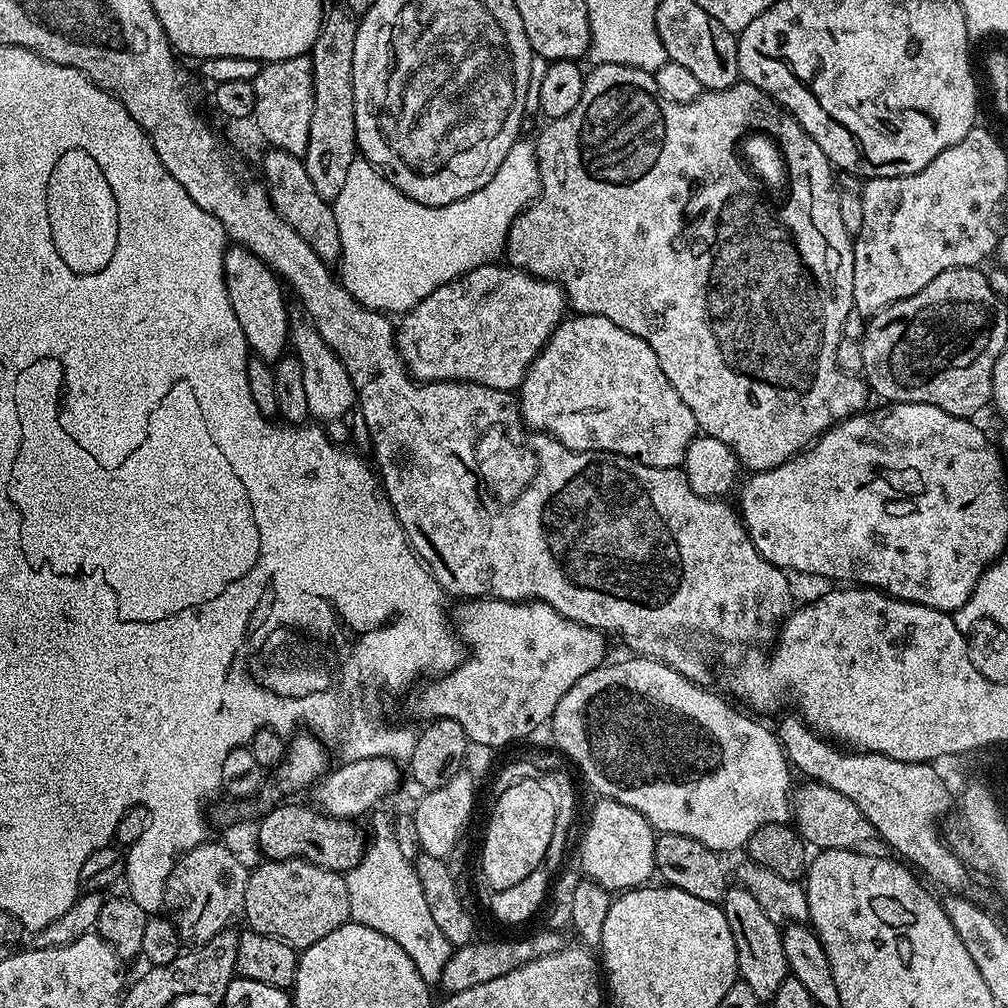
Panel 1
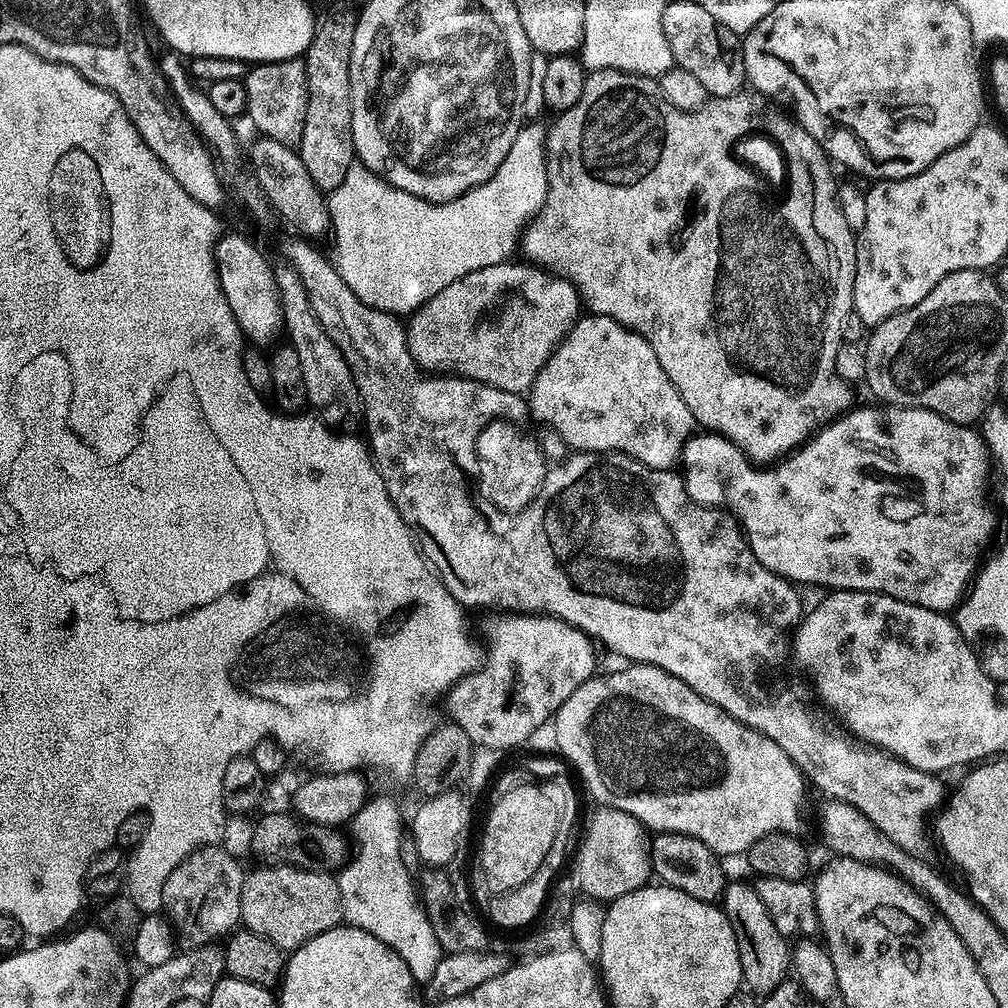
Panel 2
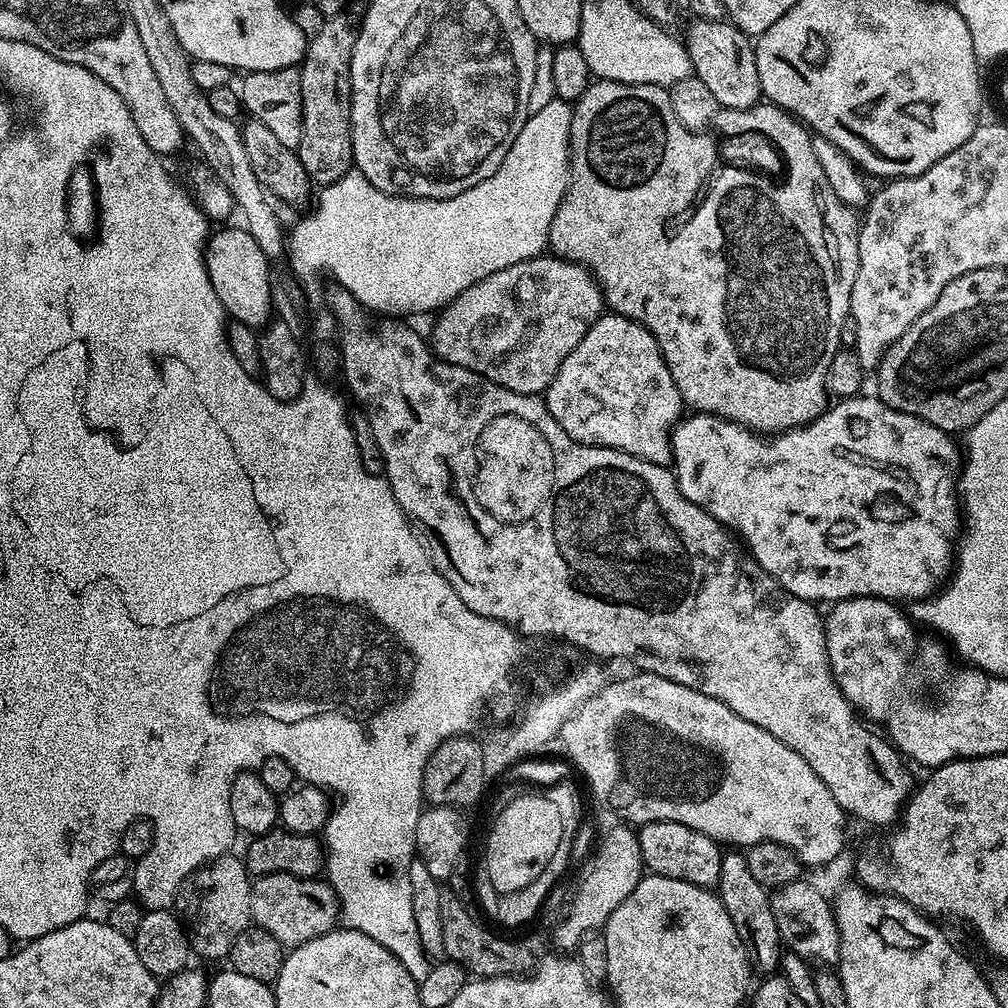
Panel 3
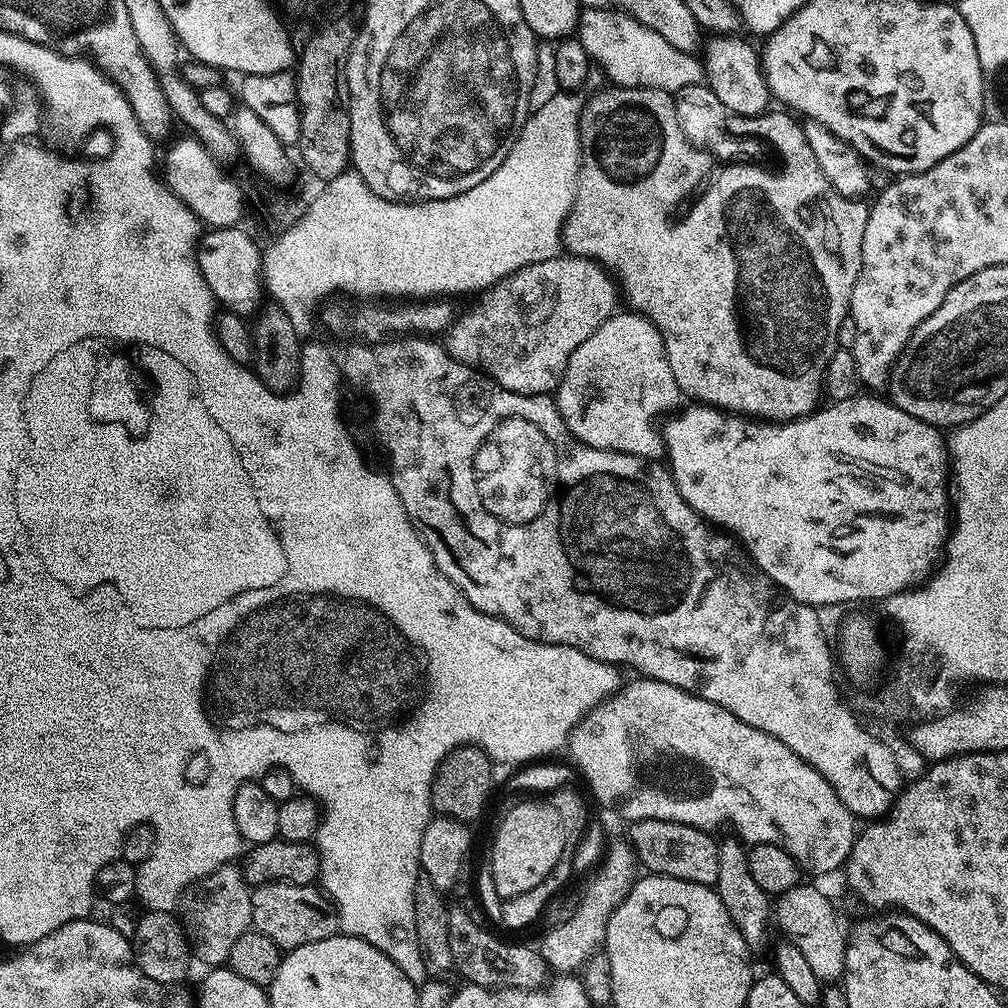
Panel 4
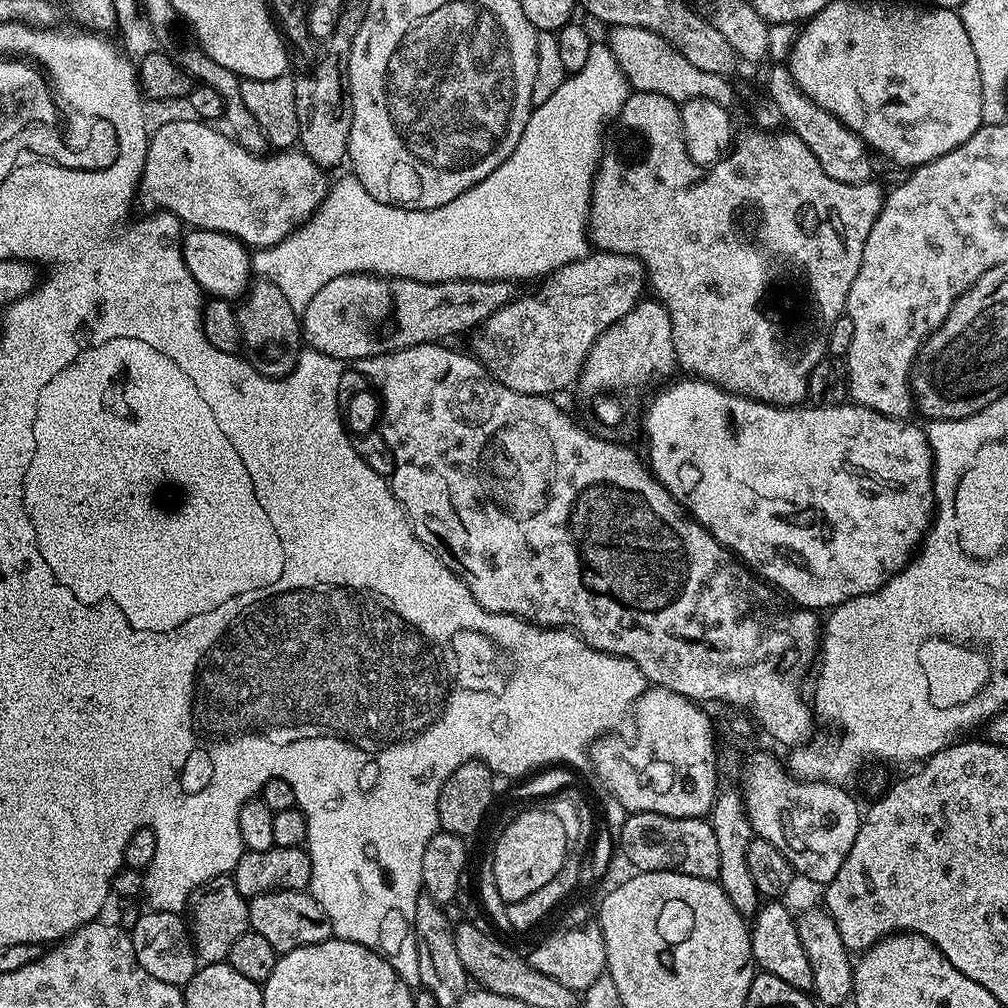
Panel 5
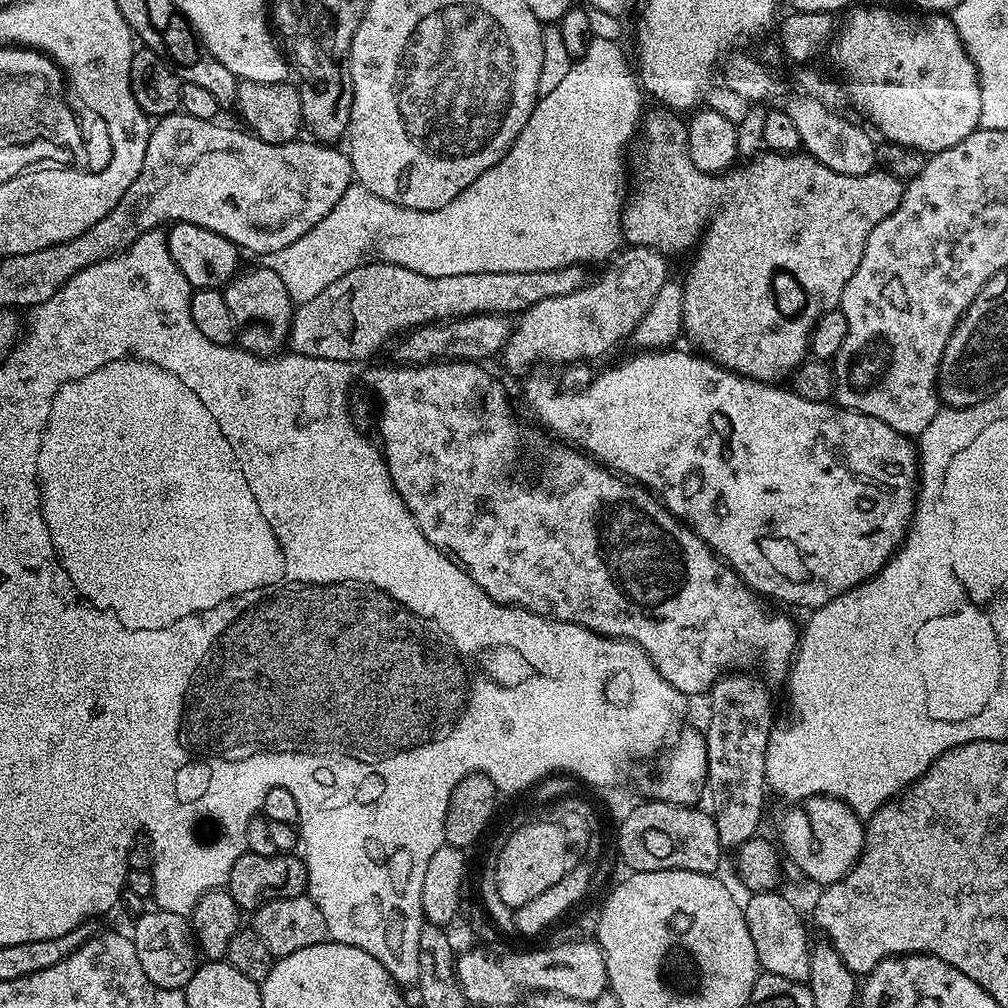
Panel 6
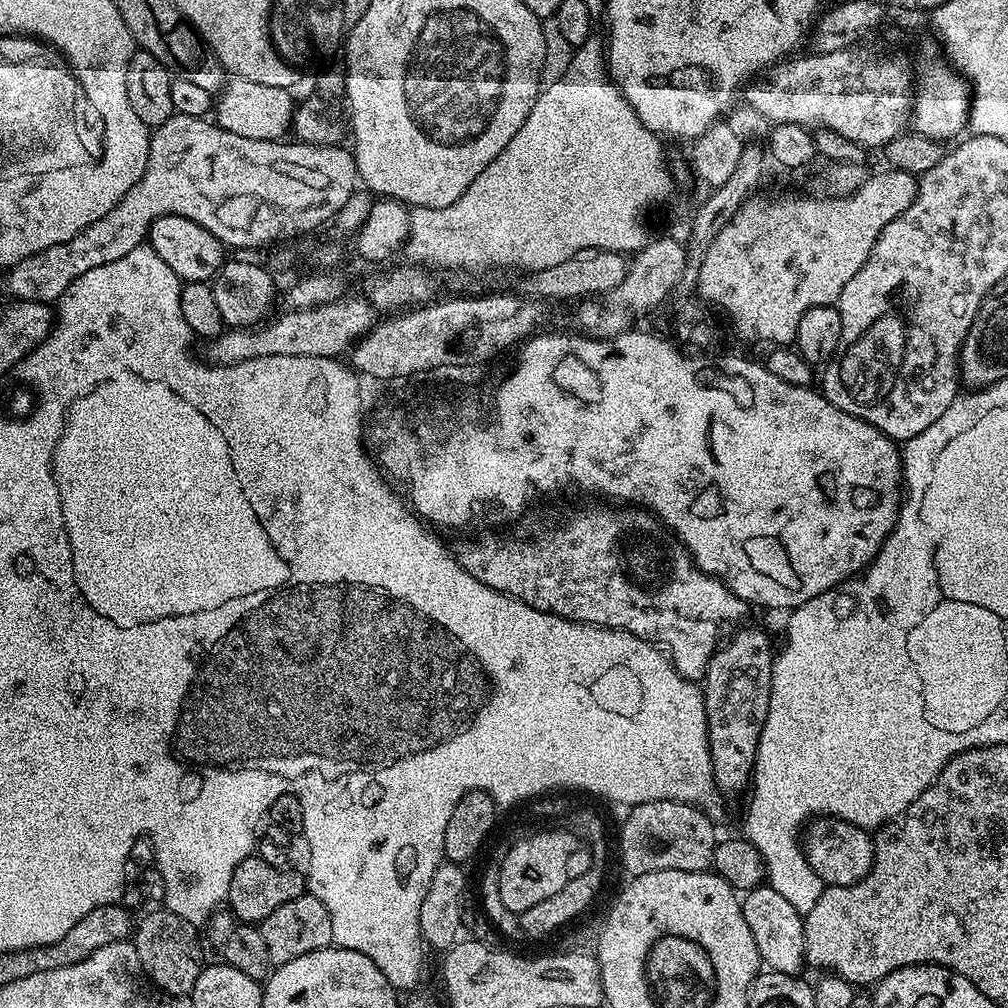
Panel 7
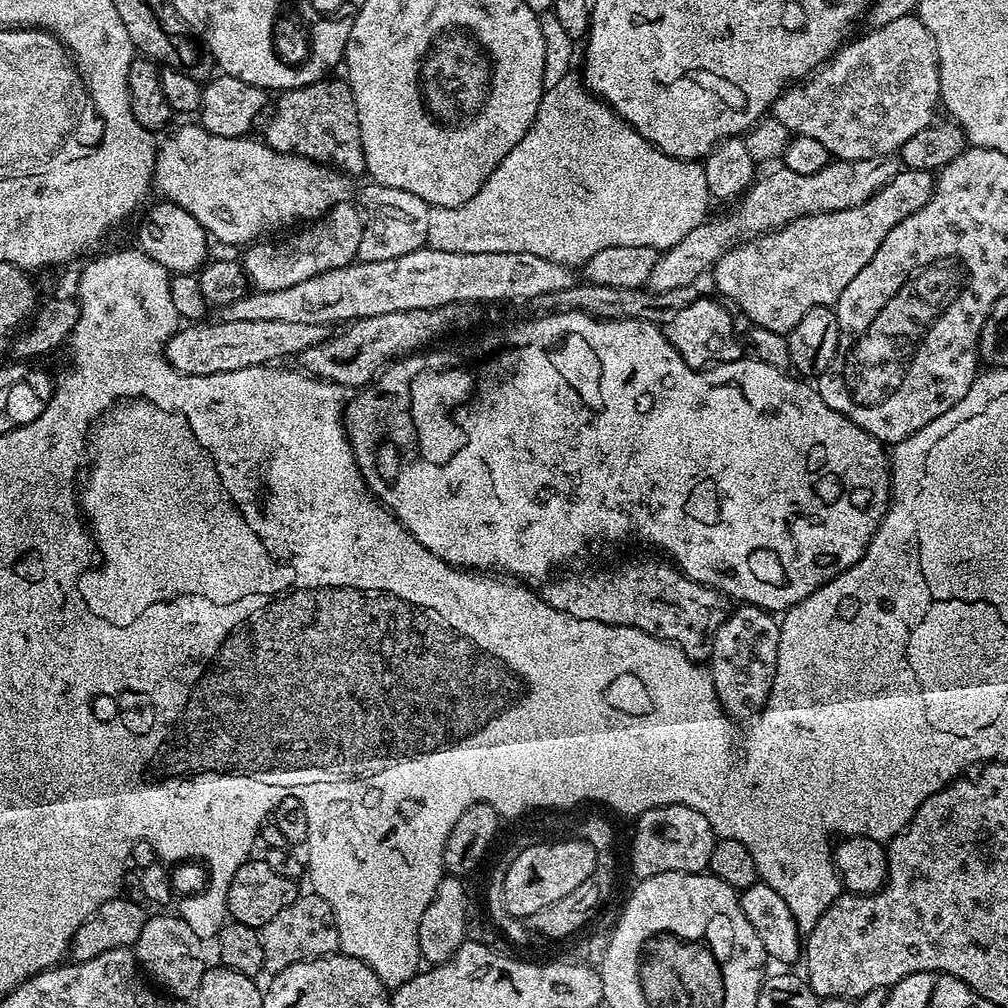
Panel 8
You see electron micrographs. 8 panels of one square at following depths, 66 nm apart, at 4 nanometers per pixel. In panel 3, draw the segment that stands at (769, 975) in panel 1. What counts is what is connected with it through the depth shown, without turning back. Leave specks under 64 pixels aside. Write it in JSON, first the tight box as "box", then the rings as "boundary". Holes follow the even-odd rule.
{"box":[718,851,782,973],"boundary":[[[725,851],[720,861],[722,870],[720,871],[718,895],[722,906],[726,906],[726,914],[730,914],[730,922],[734,922],[734,930],[738,930],[738,938],[742,938],[746,946],[748,962],[757,973],[775,973],[780,968],[782,941],[778,926],[774,922],[769,889],[763,888],[754,879],[754,874],[750,874],[748,857],[743,851]]]}

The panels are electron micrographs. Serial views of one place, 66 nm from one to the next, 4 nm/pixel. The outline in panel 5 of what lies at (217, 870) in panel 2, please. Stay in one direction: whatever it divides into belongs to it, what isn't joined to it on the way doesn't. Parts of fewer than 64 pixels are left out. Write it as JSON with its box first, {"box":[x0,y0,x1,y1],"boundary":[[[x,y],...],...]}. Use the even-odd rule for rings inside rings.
{"box":[186,875,249,965],"boundary":[[[231,875],[216,876],[188,893],[186,923],[197,961],[201,965],[223,964],[230,954],[230,946],[238,942],[241,934],[249,931],[248,900],[238,894],[238,886],[234,886]]]}

